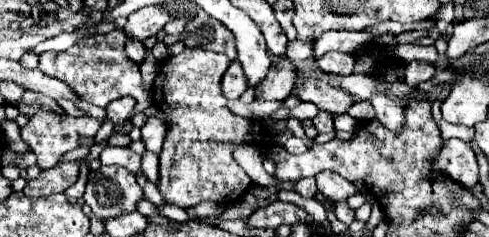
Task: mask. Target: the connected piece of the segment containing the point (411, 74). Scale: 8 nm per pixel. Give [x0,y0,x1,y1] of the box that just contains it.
[405,61,435,87]

